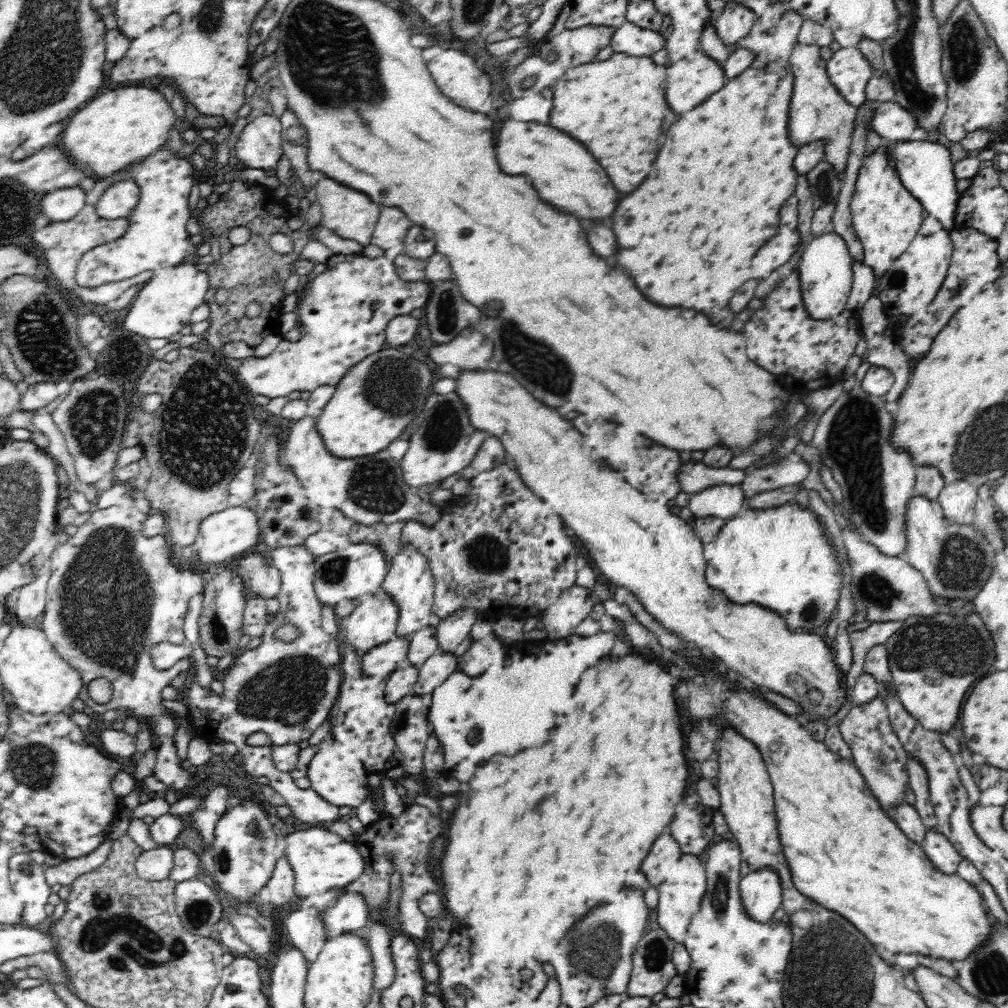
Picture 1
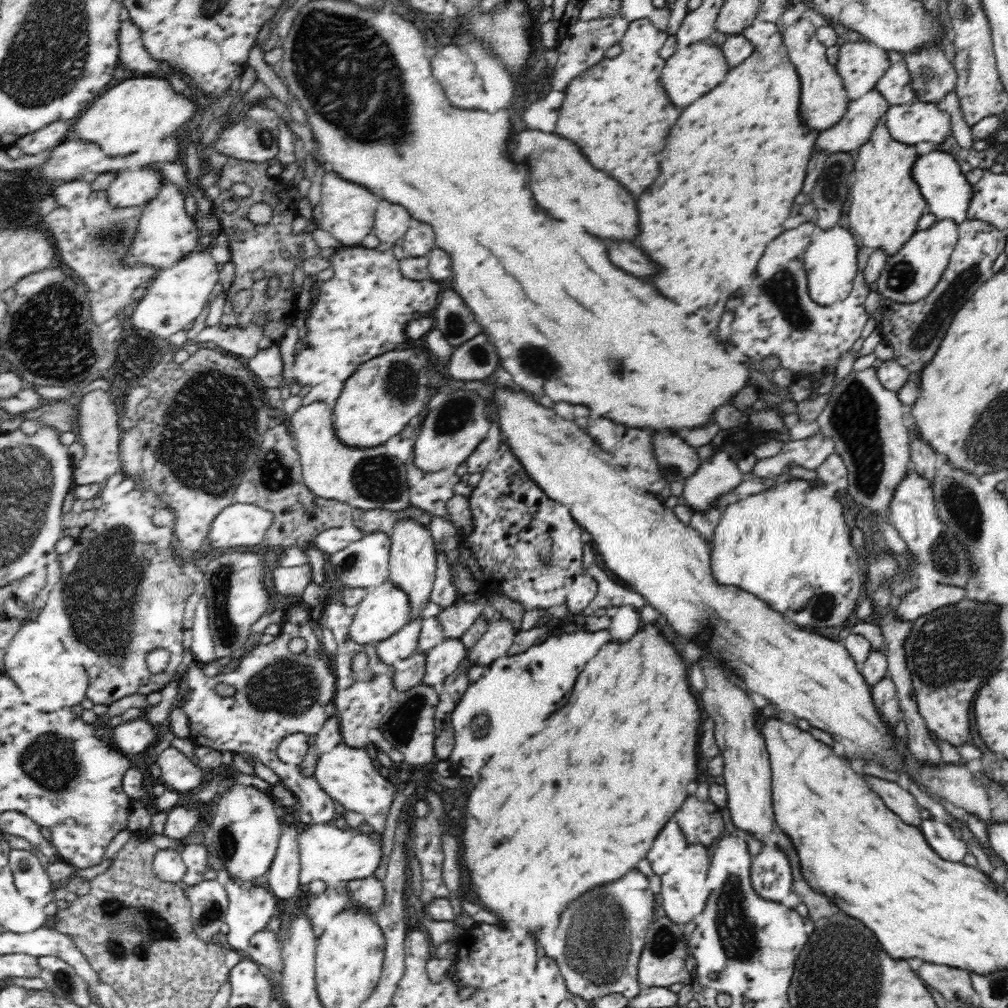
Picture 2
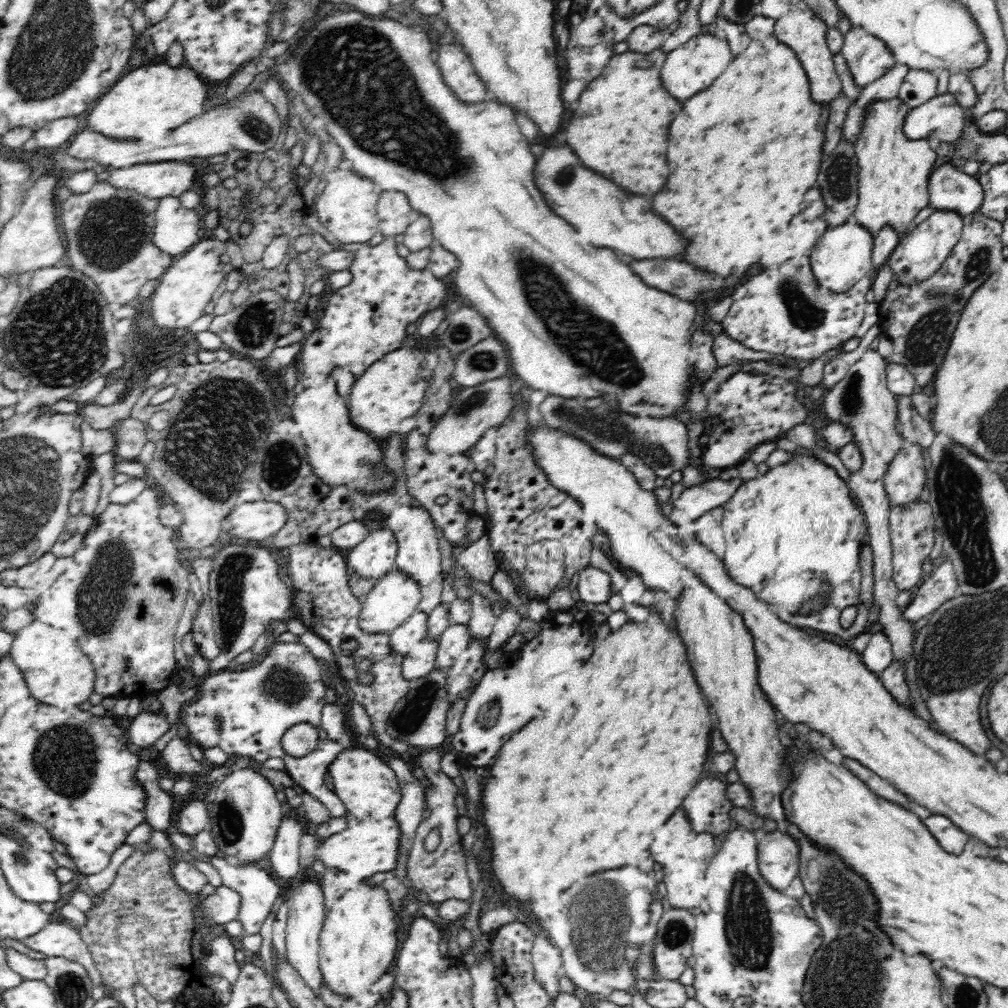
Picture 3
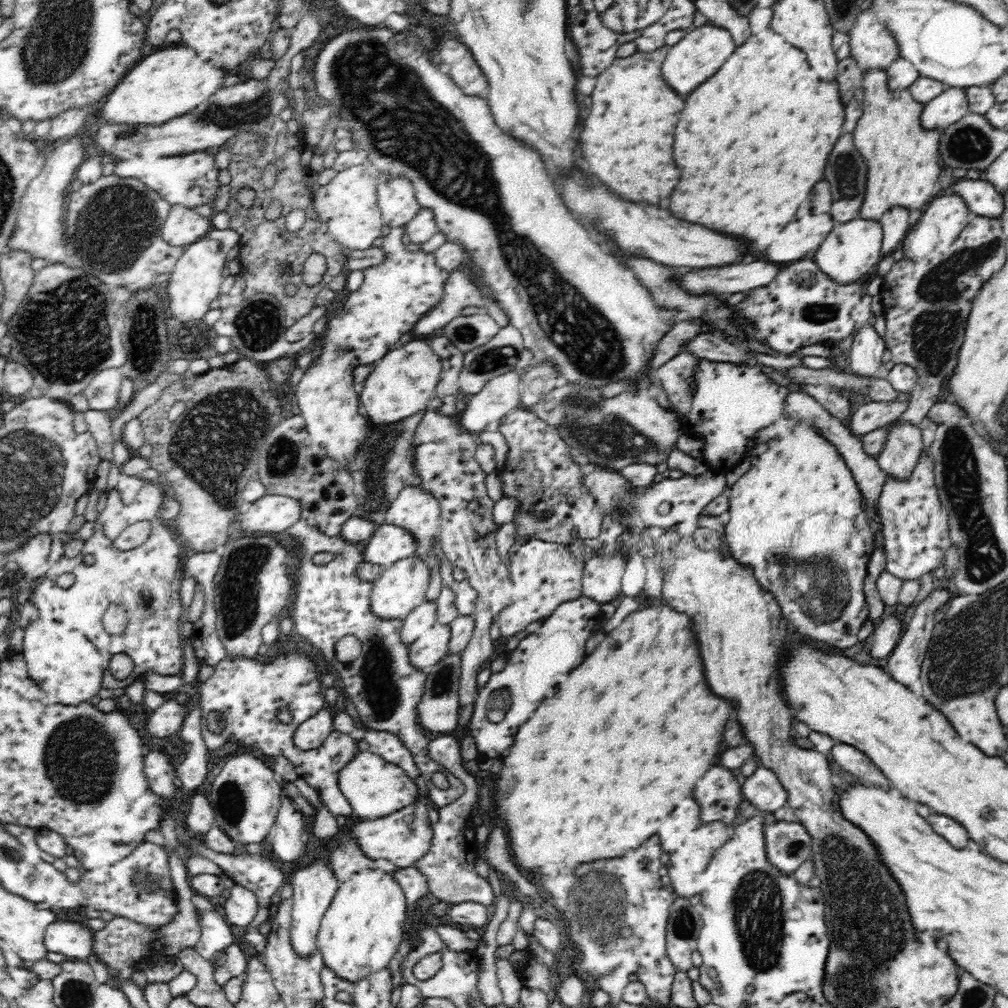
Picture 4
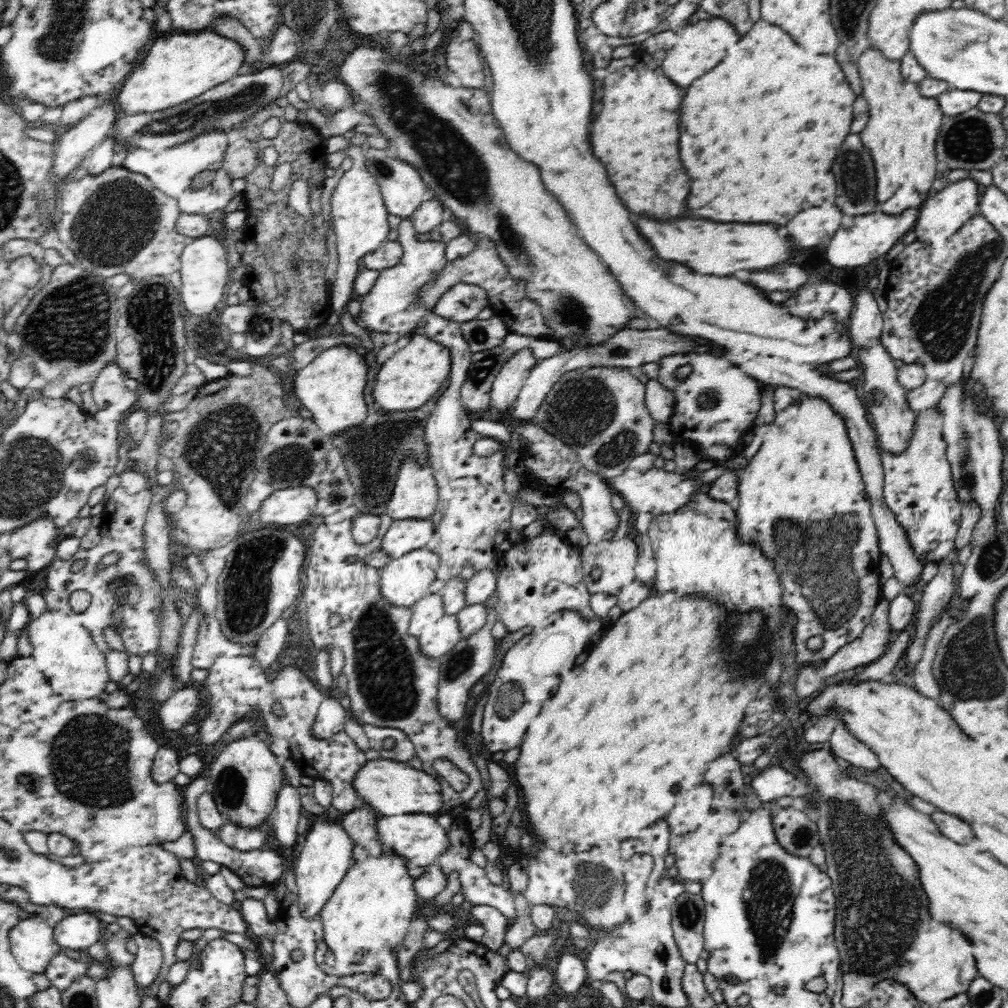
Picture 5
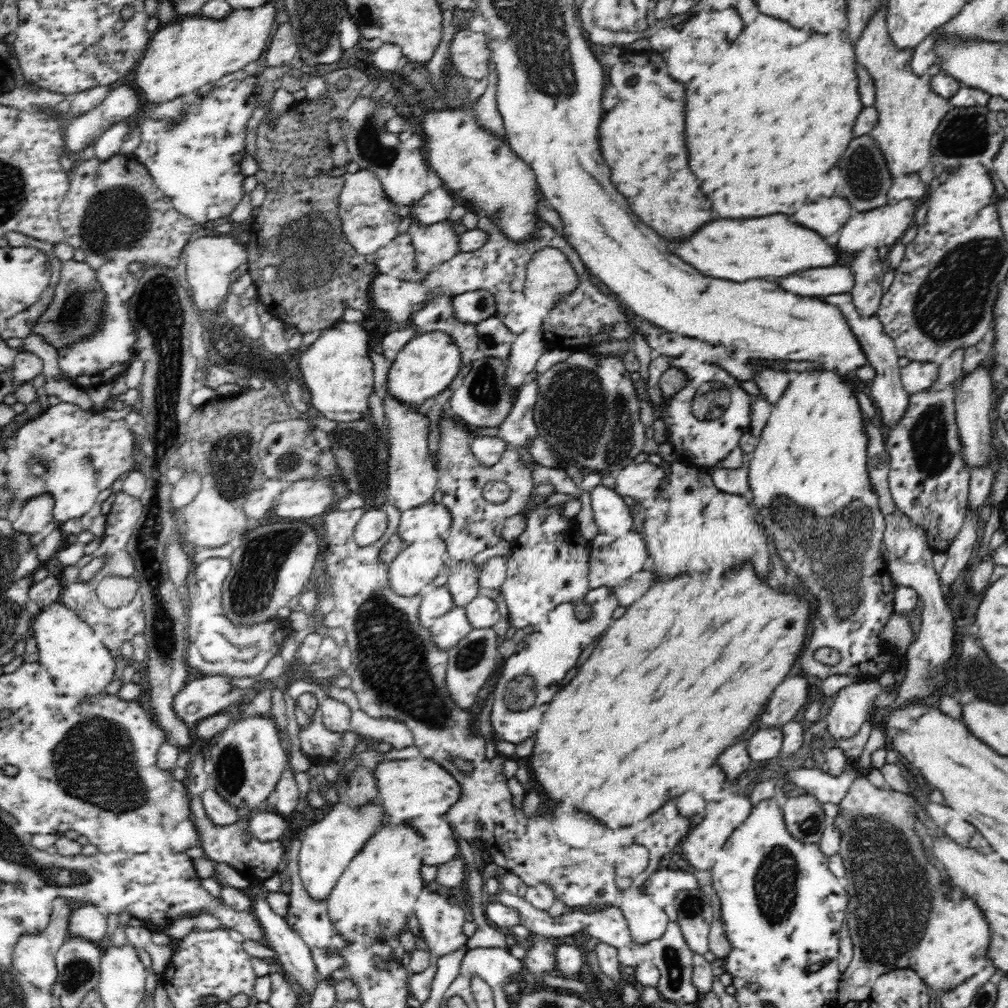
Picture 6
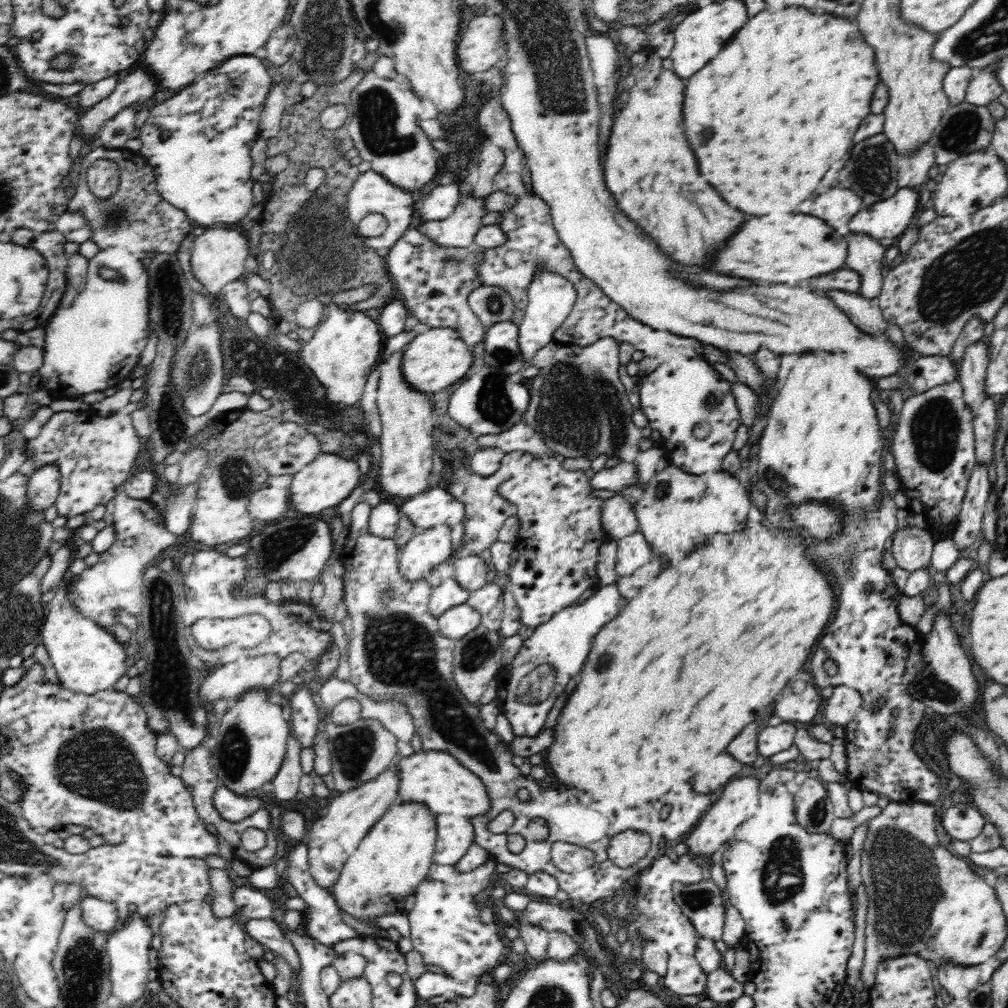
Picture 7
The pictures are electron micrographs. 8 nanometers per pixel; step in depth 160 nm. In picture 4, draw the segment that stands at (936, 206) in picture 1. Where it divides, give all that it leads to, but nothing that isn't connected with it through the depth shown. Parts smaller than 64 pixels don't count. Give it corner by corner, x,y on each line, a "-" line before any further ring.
961,175
945,190
940,190
939,195
950,194
962,197
972,216
980,215
988,218
1001,218
1004,212
1004,199
996,191
992,183
979,179
967,179

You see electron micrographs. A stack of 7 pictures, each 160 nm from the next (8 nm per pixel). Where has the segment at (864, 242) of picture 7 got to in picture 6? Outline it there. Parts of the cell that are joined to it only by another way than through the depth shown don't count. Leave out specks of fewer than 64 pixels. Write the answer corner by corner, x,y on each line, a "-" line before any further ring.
866,247
845,262
856,278
851,292
852,301
856,311
866,320
878,312
880,298
883,298
882,280
886,272
886,261
880,261
874,247

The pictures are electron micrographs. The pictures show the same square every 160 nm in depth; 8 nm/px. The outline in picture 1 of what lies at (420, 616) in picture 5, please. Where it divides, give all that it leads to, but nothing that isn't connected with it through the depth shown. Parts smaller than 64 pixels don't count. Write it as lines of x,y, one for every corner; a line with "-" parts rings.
392,637
388,642
375,646
363,654
360,667
369,677
385,678
399,668
410,666
408,661
408,638

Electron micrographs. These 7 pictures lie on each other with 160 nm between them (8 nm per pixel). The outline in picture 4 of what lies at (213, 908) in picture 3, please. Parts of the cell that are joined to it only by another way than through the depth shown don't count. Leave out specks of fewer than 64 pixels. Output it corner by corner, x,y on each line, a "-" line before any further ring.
236,884
230,888
230,896
225,898
225,902
220,908
222,915
230,926
245,926
247,928
256,916
257,910
256,895

